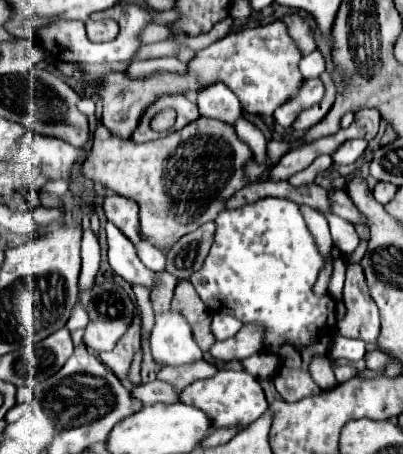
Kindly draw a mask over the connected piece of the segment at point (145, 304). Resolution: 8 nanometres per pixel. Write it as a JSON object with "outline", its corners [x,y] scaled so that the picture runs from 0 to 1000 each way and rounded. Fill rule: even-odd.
{"outline":[[[333,630],[333,648],[337,648],[337,661],[342,661],[347,687],[352,687],[352,727],[362,736],[372,736],[372,727],[382,718],[382,683],[377,683],[372,652],[367,652],[367,643],[352,630]]]}

